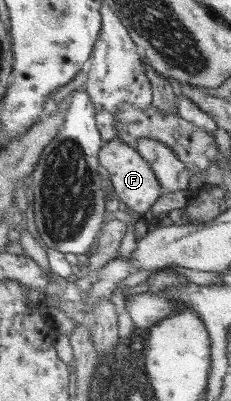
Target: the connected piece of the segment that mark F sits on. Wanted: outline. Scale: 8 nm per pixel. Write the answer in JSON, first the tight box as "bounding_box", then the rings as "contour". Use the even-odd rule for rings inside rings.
{"bounding_box":[100,136,165,214],"contour":[[[117,136],[113,140],[105,141],[100,153],[100,162],[108,177],[109,187],[115,192],[116,198],[134,212],[138,214],[149,212],[149,209],[153,209],[155,204],[163,198],[162,194],[165,190],[155,174],[154,167],[147,162],[146,158],[143,158],[137,148],[122,138]]]}

